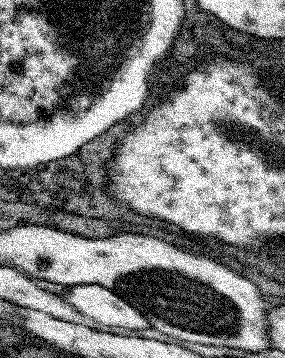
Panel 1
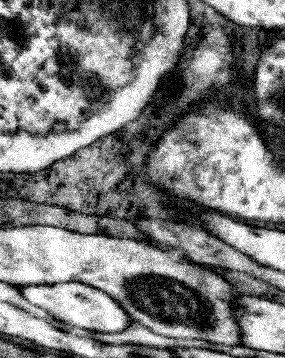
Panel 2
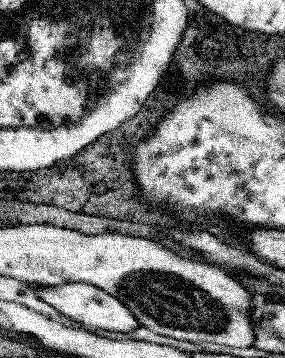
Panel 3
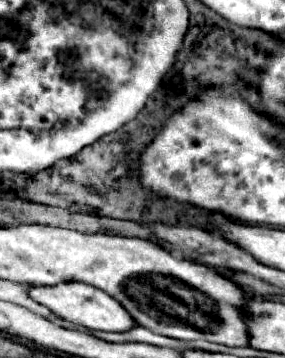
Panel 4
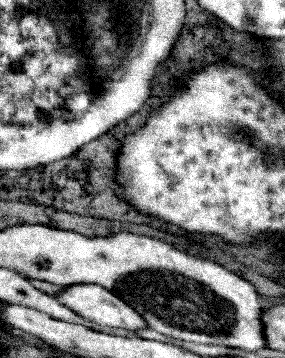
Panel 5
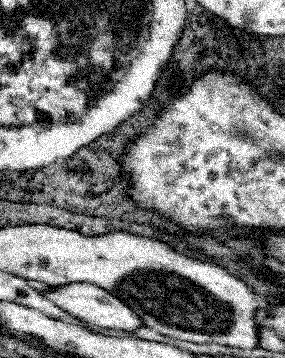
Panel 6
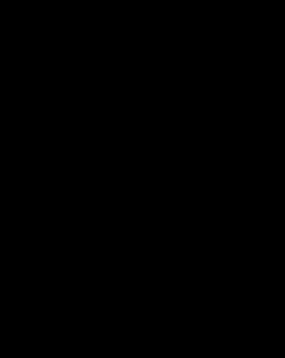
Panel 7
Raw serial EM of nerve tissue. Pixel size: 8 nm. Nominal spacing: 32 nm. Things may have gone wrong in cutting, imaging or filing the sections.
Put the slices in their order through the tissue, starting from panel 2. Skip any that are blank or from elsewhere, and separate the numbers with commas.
2, 4, 3, 6, 5, 1

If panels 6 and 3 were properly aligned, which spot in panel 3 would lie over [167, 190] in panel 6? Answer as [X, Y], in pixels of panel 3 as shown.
[167, 190]

